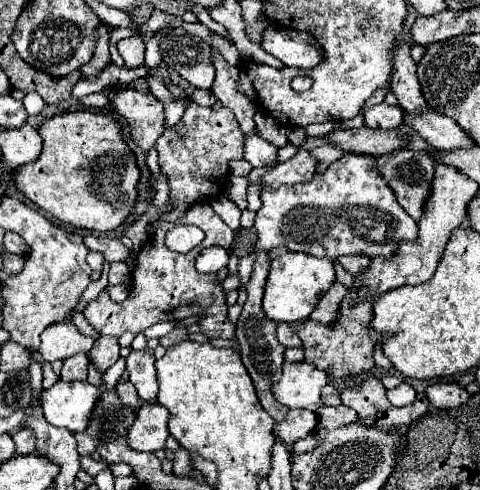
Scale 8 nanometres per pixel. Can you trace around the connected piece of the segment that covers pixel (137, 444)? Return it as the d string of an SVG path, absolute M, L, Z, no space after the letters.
M145 403L135 417L135 423L127 429L127 443L135 451L157 451L165 447L169 437L167 429L169 411L159 403Z

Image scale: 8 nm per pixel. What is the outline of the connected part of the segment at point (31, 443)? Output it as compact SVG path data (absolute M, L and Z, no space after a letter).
M19 429L15 435L13 435L13 441L15 441L15 453L17 455L29 455L35 451L35 437L33 437L33 431L31 429Z

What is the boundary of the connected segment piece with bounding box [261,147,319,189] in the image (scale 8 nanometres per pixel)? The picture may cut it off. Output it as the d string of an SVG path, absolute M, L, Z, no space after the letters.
M299 147L297 153L277 165L275 169L271 169L263 179L261 179L261 189L265 187L279 187L279 185L285 185L285 183L303 183L303 181L311 181L313 175L315 175L315 169L317 169L319 161L311 155L309 149L303 149Z

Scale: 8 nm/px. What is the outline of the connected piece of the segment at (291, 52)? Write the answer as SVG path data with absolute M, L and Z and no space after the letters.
M271 25L263 32L260 46L287 67L311 69L323 61L323 49L307 31Z

